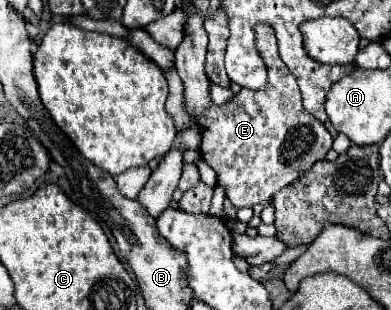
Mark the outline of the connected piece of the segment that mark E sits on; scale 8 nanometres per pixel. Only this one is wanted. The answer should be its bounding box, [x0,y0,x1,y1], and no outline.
[199,25,333,207]

